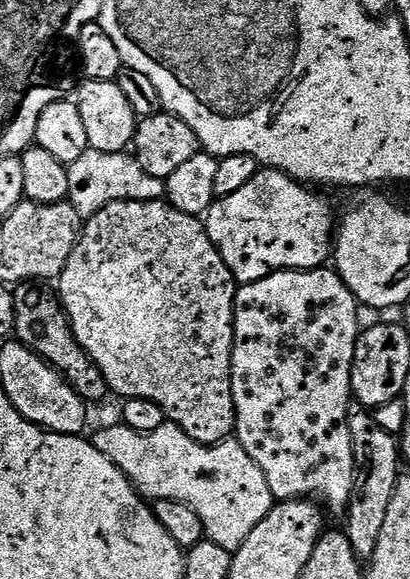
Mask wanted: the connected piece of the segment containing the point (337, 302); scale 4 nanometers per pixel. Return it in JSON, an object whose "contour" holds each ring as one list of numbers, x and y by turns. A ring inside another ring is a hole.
{"contour":[[327,267,311,270,285,270,274,272,253,284,240,284,236,290,236,302,232,313,232,401,236,407,235,439,254,458,254,462,264,472,273,497,277,501,319,498,332,508,347,509,356,486,356,459,352,453,352,439,348,429,348,406,353,399,352,363,356,353,358,327,356,328,356,308,358,301,352,291,345,286,339,272]]}

